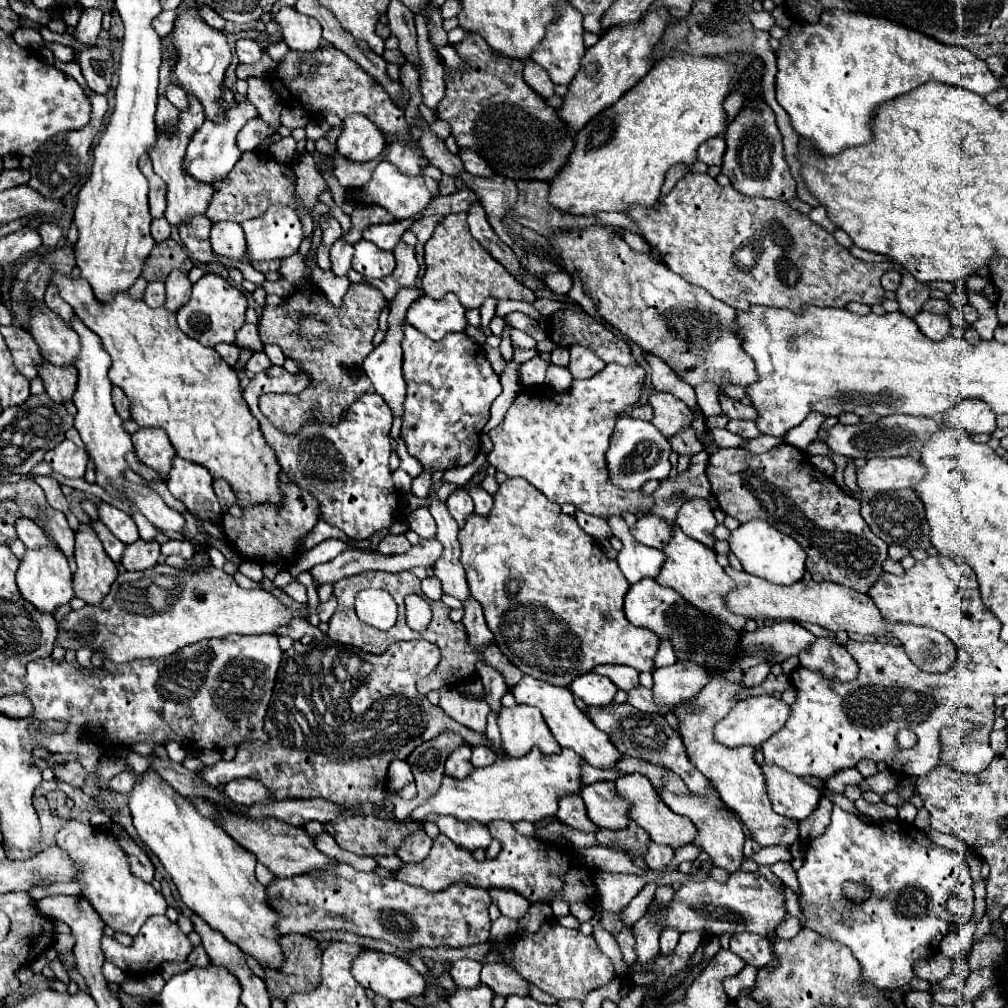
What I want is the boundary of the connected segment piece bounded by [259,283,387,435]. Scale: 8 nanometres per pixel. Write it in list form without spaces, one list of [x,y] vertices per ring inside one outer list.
[[[305,283],[297,291],[309,291],[313,301],[285,301],[281,305],[269,305],[263,309],[259,321],[259,335],[265,345],[281,347],[287,359],[293,359],[301,365],[301,373],[305,373],[311,385],[305,393],[284,398],[284,394],[268,393],[259,399],[259,407],[263,415],[283,433],[297,433],[303,425],[301,419],[313,407],[315,419],[325,423],[325,411],[331,415],[341,415],[353,401],[357,401],[371,387],[369,377],[361,369],[363,359],[373,351],[373,335],[377,331],[377,319],[387,305],[381,291],[365,283],[351,283],[349,291],[343,297],[343,305],[335,307],[331,301],[325,301],[325,293],[315,283]]]

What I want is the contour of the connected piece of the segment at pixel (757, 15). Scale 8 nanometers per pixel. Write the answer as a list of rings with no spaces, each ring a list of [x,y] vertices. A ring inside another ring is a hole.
[[[752,11],[748,14],[748,18],[756,29],[762,31],[769,31],[775,24],[771,12],[768,11]]]

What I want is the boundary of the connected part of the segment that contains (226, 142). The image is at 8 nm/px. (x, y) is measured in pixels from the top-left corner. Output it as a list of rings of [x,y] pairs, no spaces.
[[[239,101],[235,107],[229,107],[225,111],[225,121],[209,121],[205,119],[205,123],[201,125],[201,129],[195,131],[189,147],[187,147],[187,155],[185,155],[185,169],[201,183],[213,183],[215,179],[225,177],[233,165],[239,161],[241,151],[235,145],[235,135],[241,131],[241,127],[249,121],[255,119],[259,113],[255,109],[255,105],[251,101]]]

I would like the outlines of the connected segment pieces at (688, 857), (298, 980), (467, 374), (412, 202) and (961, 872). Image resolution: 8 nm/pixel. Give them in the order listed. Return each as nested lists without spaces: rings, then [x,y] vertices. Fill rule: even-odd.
[[[687,845],[685,849],[681,849],[681,853],[675,853],[675,857],[677,857],[675,867],[677,867],[681,861],[695,861],[695,859],[699,857],[699,853],[701,853],[701,847],[697,847],[697,845]]]
[[[283,935],[279,941],[285,961],[279,971],[267,973],[267,991],[285,1001],[293,993],[313,991],[321,983],[321,947],[315,939],[303,935]]]
[[[405,323],[403,339],[403,377],[407,383],[407,399],[403,413],[401,439],[407,451],[419,459],[425,471],[447,471],[453,467],[469,465],[479,453],[479,433],[489,421],[489,407],[493,399],[501,393],[499,375],[493,373],[485,349],[469,339],[465,333],[449,333],[441,341],[431,341],[421,331]]]
[[[381,161],[377,165],[377,169],[373,171],[371,181],[365,187],[355,189],[353,193],[355,193],[355,197],[359,197],[365,203],[375,203],[375,205],[387,209],[397,221],[409,219],[409,217],[421,213],[429,205],[429,201],[433,197],[431,191],[425,187],[423,177],[411,177],[411,175],[399,173],[399,169],[393,163],[389,163],[389,161]]]
[[[833,807],[831,823],[825,833],[809,843],[807,857],[803,867],[797,871],[797,877],[803,889],[799,903],[805,919],[801,925],[847,945],[861,963],[865,979],[873,981],[879,989],[899,989],[907,985],[913,977],[913,965],[939,951],[939,943],[947,935],[951,923],[951,915],[945,911],[949,895],[969,899],[971,893],[973,899],[973,891],[969,891],[973,883],[969,867],[959,853],[931,843],[929,837],[913,825],[905,825],[901,821],[865,823],[841,807]],[[845,881],[867,885],[871,889],[869,901],[849,903],[841,893]]]

